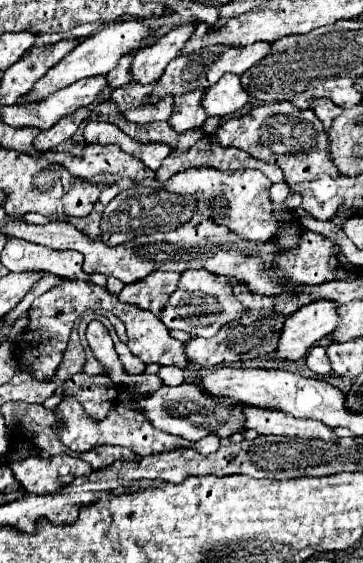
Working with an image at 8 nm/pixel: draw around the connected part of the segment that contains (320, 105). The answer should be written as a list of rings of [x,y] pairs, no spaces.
[[[318,98],[318,100],[314,100],[314,102],[310,104],[310,108],[312,108],[314,114],[322,120],[322,124],[324,124],[326,130],[330,130],[330,126],[332,126],[332,118],[338,116],[338,114],[342,112],[340,106],[336,106],[334,102],[326,100],[326,98]]]

